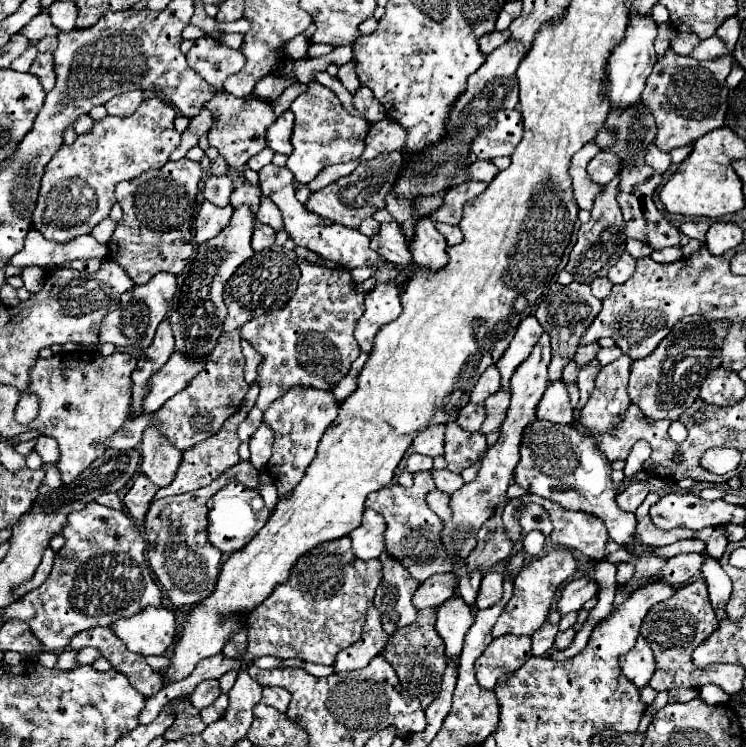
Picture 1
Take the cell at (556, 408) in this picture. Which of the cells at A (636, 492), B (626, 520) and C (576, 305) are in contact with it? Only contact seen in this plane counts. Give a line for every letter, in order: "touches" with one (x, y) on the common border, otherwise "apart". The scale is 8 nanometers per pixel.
A: apart
B: touches (554, 423)
C: touches (557, 380)

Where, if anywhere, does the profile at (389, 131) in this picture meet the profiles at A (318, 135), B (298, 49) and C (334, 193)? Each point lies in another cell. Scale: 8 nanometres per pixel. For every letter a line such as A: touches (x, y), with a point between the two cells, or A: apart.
A: touches (364, 142)
B: apart
C: touches (379, 155)

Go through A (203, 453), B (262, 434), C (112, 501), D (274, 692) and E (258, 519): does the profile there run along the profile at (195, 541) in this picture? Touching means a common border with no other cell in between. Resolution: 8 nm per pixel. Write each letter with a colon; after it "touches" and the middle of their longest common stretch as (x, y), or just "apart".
A: touches (199, 487)
B: touches (254, 466)
C: apart
D: apart
E: touches (208, 510)

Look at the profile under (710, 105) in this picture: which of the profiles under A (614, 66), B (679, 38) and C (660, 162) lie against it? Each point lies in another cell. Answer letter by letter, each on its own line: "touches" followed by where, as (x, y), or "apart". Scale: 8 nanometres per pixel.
A: touches (646, 80)
B: touches (678, 53)
C: touches (660, 149)

